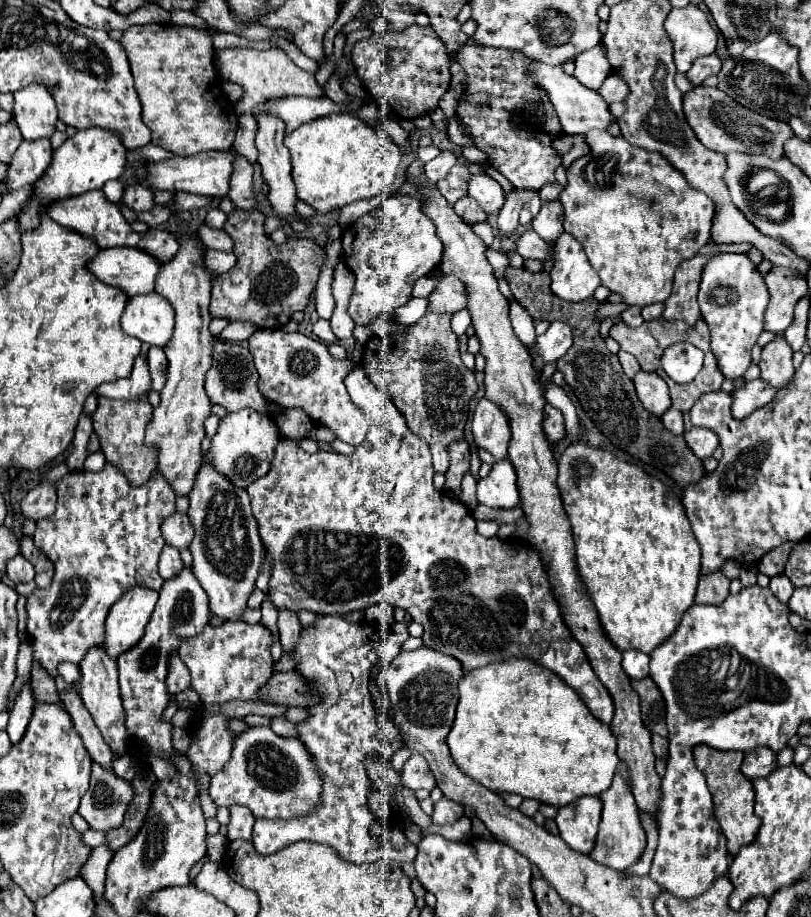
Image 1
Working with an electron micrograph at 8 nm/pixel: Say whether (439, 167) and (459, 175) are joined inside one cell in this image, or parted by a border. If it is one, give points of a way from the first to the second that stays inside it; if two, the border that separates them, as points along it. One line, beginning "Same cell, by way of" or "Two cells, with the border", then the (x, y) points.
Two cells, with the border (437, 184), (441, 179), (446, 178), (447, 173), (449, 173), (451, 167), (454, 167), (458, 163), (458, 158), (460, 157)

